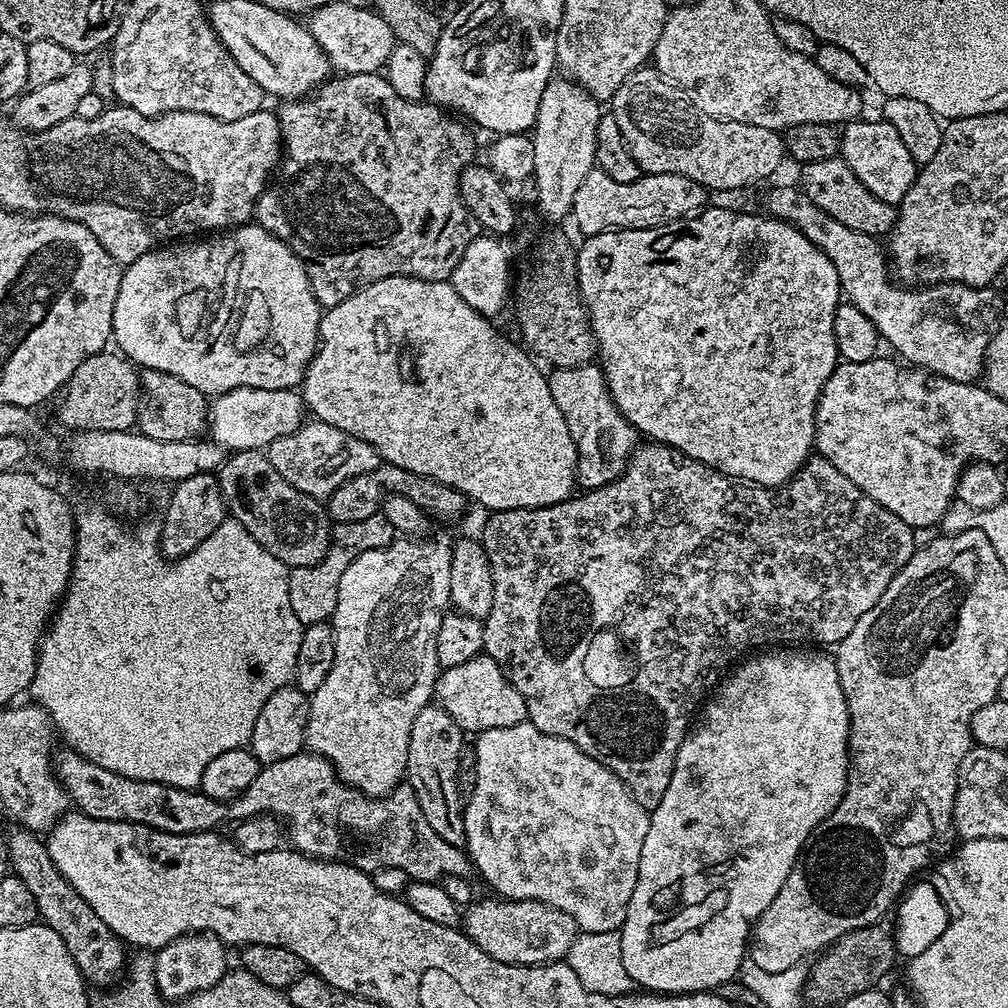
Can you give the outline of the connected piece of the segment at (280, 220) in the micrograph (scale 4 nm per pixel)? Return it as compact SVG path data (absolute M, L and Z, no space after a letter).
M380 72L340 74L335 78L325 80L316 91L308 93L307 96L301 96L299 100L289 100L279 105L281 107L278 108L278 115L282 159L274 179L264 189L264 193L256 199L254 213L255 223L265 228L270 235L277 236L286 246L290 246L294 255L304 261L304 269L310 278L314 298L324 310L338 306L338 302L346 302L350 294L354 294L370 282L378 282L387 276L413 276L419 280L448 280L454 266L458 266L458 258L466 254L466 246L470 246L474 238L482 235L480 223L474 218L474 214L470 214L470 210L466 210L460 197L461 165L452 164L448 156L432 156L432 148L474 147L476 140L472 137L473 129L463 119L449 114L439 104L398 98L397 92Z

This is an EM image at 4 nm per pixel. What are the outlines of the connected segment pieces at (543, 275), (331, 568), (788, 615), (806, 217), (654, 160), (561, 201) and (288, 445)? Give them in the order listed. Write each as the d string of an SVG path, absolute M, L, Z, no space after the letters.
M552 232L533 246L528 261L514 276L514 306L516 302L519 339L537 361L545 365L548 363L552 368L590 364L597 355L588 307L584 305L578 286L577 251L577 245L572 245L562 233Z
M383 511L375 512L370 518L362 518L362 522L335 525L326 558L314 566L302 566L289 571L290 606L294 609L298 622L305 626L329 623L334 614L334 606L338 606L338 582L342 582L342 574L350 562L354 562L358 554L366 554L366 550L387 548L397 536L398 533L390 526Z
M644 442L636 447L621 476L606 486L573 495L571 500L563 500L554 506L502 510L487 518L482 543L486 558L490 558L490 574L494 578L494 606L482 621L484 652L498 662L509 682L524 696L528 707L527 723L538 726L542 734L574 742L578 750L590 754L590 758L611 770L627 786L638 806L649 810L662 802L662 794L666 794L666 786L670 786L676 755L690 731L688 719L697 715L713 685L741 657L769 646L839 644L850 630L854 630L858 618L862 618L862 614L886 594L886 586L890 586L894 574L910 562L918 547L910 525L890 514L886 506L878 506L874 498L860 493L854 482L822 455L809 456L787 484L779 488L761 488L733 480L669 444L655 442Z
M799 187L770 189L764 196L763 211L775 219L792 223L834 262L843 299L858 306L858 310L874 322L881 341L887 347L889 344L901 361L954 382L975 384L983 377L986 350L1002 319L1000 300L991 287L971 288L955 282L901 286L890 278L886 248L877 237L858 234L858 230L842 226L838 218L830 218L826 210L818 210Z
M655 67L640 68L612 95L610 101L611 115L616 117L618 130L622 130L622 138L634 158L638 162L641 173L647 174L682 174L694 182L698 182L706 190L712 188L716 192L732 192L735 188L744 188L747 184L756 184L767 176L772 176L786 160L786 144L781 133L769 128L750 126L746 122L730 122L719 120L697 108L691 96L661 76Z
M553 78L546 90L542 90L536 126L530 132L534 146L531 179L536 180L536 204L548 220L560 220L571 213L574 194L578 194L578 186L582 186L586 174L595 165L600 108L585 88L567 78Z
M315 418L301 424L292 434L269 444L266 455L274 470L278 470L290 486L317 498L327 498L334 494L334 490L350 482L350 478L358 478L358 474L366 474L382 463L370 442L362 442L362 438L354 438L354 434L346 434L346 430L338 430L338 426L330 426Z

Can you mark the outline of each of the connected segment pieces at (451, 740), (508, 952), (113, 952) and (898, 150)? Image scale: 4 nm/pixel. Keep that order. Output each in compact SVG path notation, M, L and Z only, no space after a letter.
M433 702L420 711L418 718L414 718L408 747L407 775L416 792L418 806L422 806L422 814L426 814L426 822L430 822L434 834L457 846L465 843L465 801L462 799L456 778L459 756L466 747L464 739L464 729L458 726L458 722L454 722L454 718L450 718L450 714L446 714L446 710L440 707L439 703Z
M477 899L463 909L462 931L490 958L507 964L555 964L567 957L578 929L574 918L537 900Z
M19 826L9 827L6 843L8 846L8 863L11 871L30 890L36 903L36 915L43 923L48 925L62 942L66 942L66 950L70 950L70 958L78 966L89 985L97 984L98 987L107 989L121 979L126 968L125 945L119 936L108 929L106 922L90 910L86 898L62 878L62 870L54 866L48 853L48 845L37 833L29 828Z
M861 118L843 125L840 134L840 156L846 166L854 170L858 182L862 182L862 186L866 186L866 190L870 190L874 198L882 198L882 202L887 204L899 206L902 198L906 198L906 190L910 190L916 180L916 160L910 158L910 150L906 150L902 138L898 138L898 130L894 130L894 126L883 118Z

